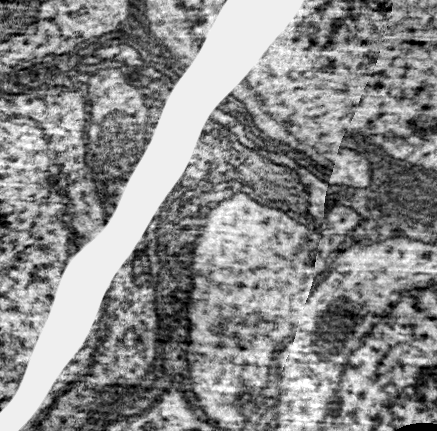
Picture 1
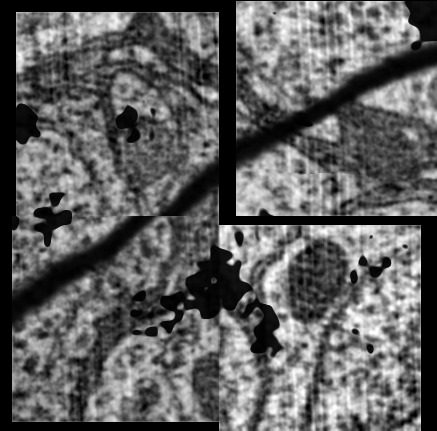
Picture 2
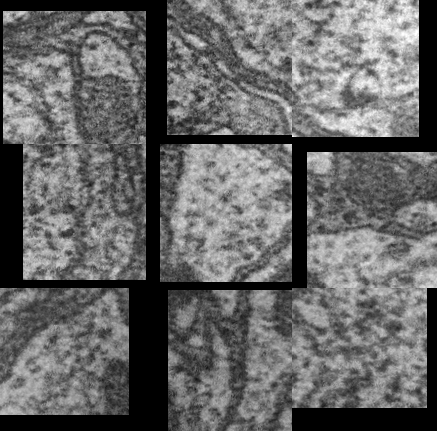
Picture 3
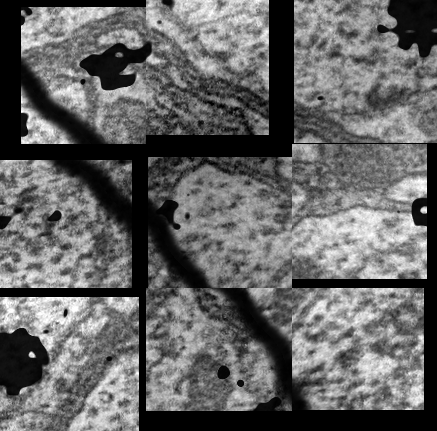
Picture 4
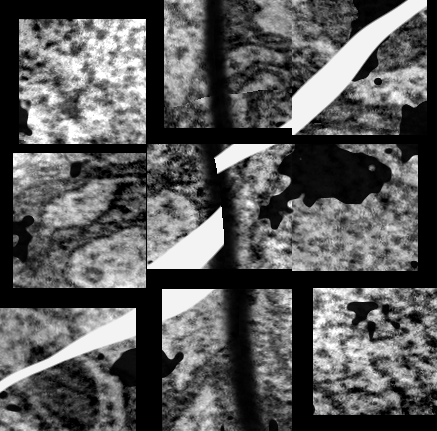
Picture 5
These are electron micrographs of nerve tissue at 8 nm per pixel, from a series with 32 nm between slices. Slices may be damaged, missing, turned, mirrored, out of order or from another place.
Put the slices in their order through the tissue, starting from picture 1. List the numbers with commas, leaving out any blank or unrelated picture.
1, 4, 3, 2, 5

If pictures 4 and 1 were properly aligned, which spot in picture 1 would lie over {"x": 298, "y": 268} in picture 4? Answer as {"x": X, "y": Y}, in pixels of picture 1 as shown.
{"x": 340, "y": 300}

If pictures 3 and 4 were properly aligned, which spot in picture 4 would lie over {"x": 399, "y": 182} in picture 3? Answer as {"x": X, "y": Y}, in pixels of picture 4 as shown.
{"x": 384, "y": 160}

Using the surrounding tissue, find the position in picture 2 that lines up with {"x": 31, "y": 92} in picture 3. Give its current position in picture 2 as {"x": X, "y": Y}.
{"x": 66, "y": 139}

